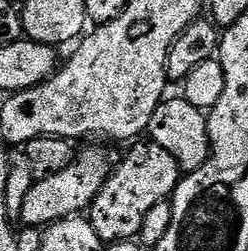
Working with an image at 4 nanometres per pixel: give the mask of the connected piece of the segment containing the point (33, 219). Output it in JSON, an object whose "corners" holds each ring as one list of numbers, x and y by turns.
{"corners":[[90,144,87,150,82,150,79,154,77,151,76,157,63,170,35,181,24,200,24,208,20,215,22,226,45,228,51,222,73,218,89,211,92,200,100,192,100,188,104,188,106,177,112,169,109,156,98,146,101,145]]}

